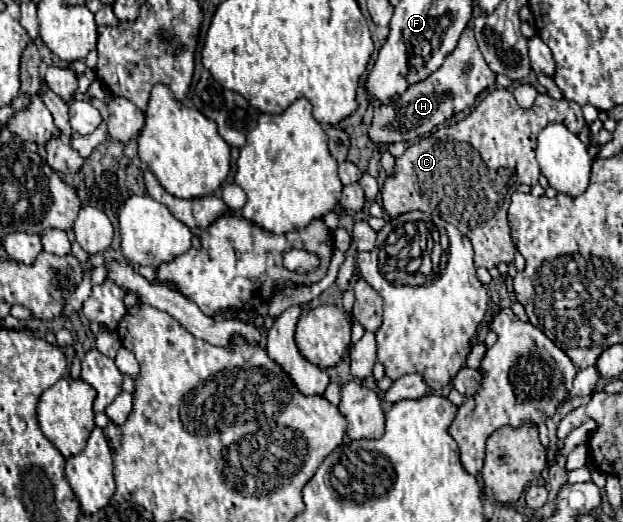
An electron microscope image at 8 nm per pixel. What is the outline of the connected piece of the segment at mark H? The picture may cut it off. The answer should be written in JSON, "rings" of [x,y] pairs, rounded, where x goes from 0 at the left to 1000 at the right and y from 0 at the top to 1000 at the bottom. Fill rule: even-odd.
{"rings":[[[748,54],[735,77],[735,88],[729,92],[726,103],[716,107],[713,123],[687,153],[658,165],[636,195],[636,203],[616,203],[610,195],[600,195],[600,230],[591,261],[604,276],[629,276],[645,268],[665,272],[674,261],[687,261],[703,238],[719,230],[726,218],[758,203],[764,184],[777,169],[793,165],[793,157],[796,142],[777,119],[761,77],[758,54]]]}

